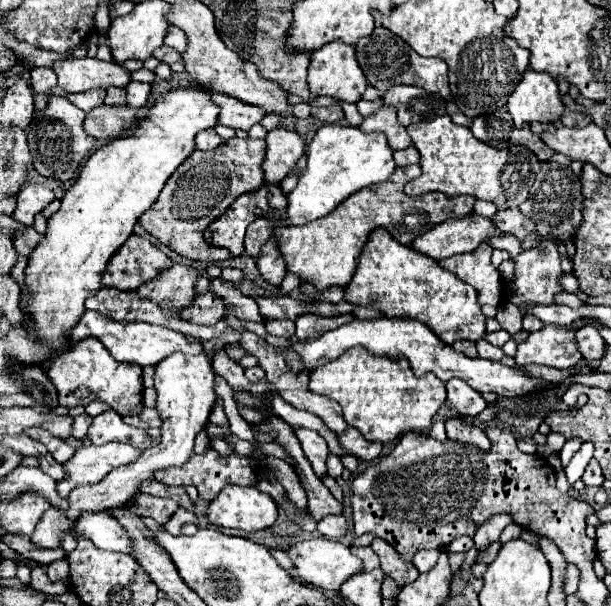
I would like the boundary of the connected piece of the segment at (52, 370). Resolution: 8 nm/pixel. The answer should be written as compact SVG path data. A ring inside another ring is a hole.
M85 338L81 342L75 342L69 352L57 356L47 368L47 376L59 392L59 404L61 406L67 406L67 408L73 408L79 404L87 406L91 400L101 400L101 402L107 402L121 416L139 416L143 410L141 374L141 366L138 365L137 372L133 368L133 364L117 362L97 338ZM83 386L89 390L89 396L77 398L75 390L79 390Z

